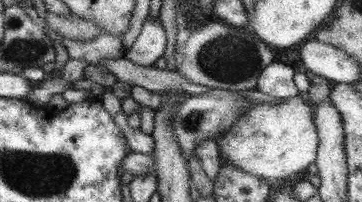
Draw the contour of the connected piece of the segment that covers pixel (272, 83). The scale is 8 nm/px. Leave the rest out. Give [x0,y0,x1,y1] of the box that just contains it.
[255,61,300,100]

